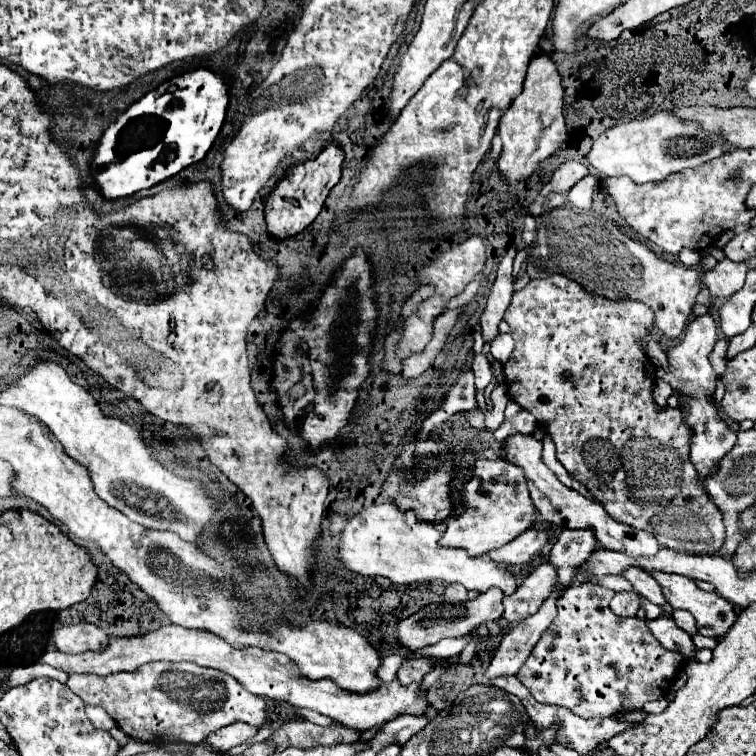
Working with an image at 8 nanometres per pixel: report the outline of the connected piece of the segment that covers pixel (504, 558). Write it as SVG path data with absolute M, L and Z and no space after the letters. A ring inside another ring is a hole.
M526 530L514 542L488 552L488 556L494 562L506 562L506 564L528 564L534 556L542 552L542 548L550 542L550 534L546 530Z

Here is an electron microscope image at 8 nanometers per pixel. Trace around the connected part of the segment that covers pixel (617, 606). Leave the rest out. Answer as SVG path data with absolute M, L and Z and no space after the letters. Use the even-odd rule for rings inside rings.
M620 592L610 602L610 610L616 616L620 616L620 618L632 618L632 616L636 616L638 608L640 608L640 596L638 594Z

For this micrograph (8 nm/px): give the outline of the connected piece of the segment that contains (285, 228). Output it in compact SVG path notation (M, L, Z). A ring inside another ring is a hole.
M328 142L324 150L316 156L316 160L306 160L302 164L292 166L290 172L284 176L284 180L276 184L276 188L268 194L264 208L266 230L274 240L296 236L314 222L314 218L324 206L330 188L334 188L334 184L338 184L342 176L342 160L344 160L344 150L340 148L340 144Z

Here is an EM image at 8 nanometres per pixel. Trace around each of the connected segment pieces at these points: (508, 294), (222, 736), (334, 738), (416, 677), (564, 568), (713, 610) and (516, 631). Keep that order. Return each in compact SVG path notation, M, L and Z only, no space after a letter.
M510 248L506 252L504 260L498 266L498 276L496 276L494 288L490 292L488 304L486 304L486 308L482 312L482 318L480 318L484 342L492 342L498 336L498 324L500 324L508 304L510 304L510 298L512 298L512 292L514 292L512 290L512 284L514 284L514 278L512 278L514 256L516 256L516 248Z
M234 722L234 724L220 728L218 732L210 734L206 738L206 742L212 744L214 748L218 748L218 750L230 750L234 746L244 744L252 736L256 736L256 732L258 732L258 728L254 728L254 726L246 726L244 722Z
M304 720L286 722L270 740L278 746L278 750L284 750L288 746L298 748L314 748L314 746L334 746L344 742L356 742L360 738L360 730L350 730L348 726L316 726Z
M412 658L412 660L404 660L398 668L398 682L402 684L412 684L412 682L422 682L422 678L434 668L430 658Z
M566 528L560 532L548 560L558 568L558 586L562 586L562 592L572 582L582 562L590 558L590 554L594 552L594 546L596 546L596 538L594 534L590 534L590 530Z
M652 572L652 576L656 578L656 582L662 586L666 600L674 606L674 608L682 608L694 614L696 622L698 622L698 632L702 636L708 638L722 638L722 634L726 634L726 630L734 624L736 618L736 610L732 602L726 602L726 598L722 598L716 592L704 592L700 590L694 580L680 576L680 574L668 574L668 572Z
M560 592L552 594L542 608L522 620L516 628L512 628L500 642L498 650L494 652L494 658L488 666L488 670L484 672L484 680L492 680L498 676L514 676L518 674L522 662L530 656L530 650L534 648L534 644L538 642L538 638L542 636L542 632L550 626L550 622L556 618L556 600L558 600Z

